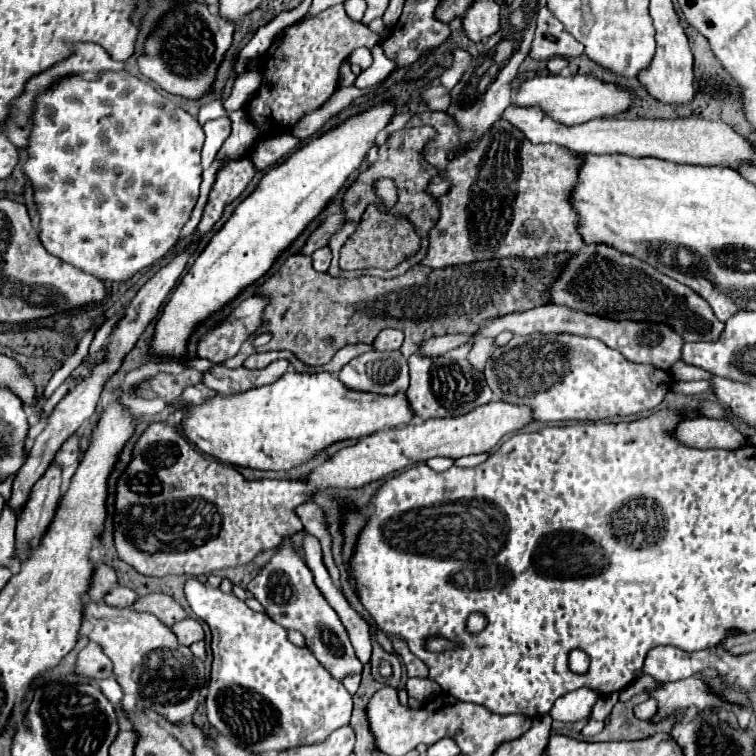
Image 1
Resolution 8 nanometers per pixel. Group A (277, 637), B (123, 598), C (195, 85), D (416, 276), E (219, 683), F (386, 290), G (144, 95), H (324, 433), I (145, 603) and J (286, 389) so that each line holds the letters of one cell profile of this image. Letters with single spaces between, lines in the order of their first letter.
A E
B
C
D F
G
H J
I

